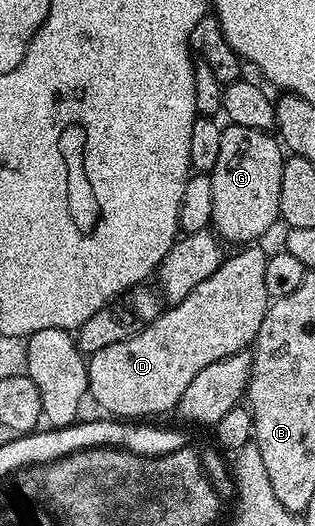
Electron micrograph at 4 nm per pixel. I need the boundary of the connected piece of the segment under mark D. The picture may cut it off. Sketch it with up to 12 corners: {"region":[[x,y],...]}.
{"region":[[248,245],[190,297],[88,360],[101,412],[175,412],[251,348],[269,252]]}

